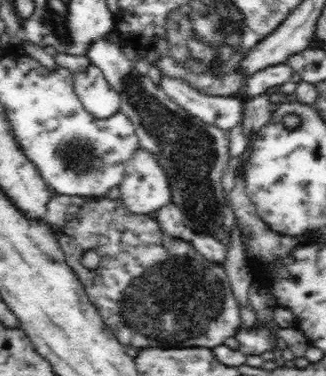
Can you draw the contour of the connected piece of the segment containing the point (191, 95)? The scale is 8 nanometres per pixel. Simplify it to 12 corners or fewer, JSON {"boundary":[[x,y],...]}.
{"boundary":[[182,78],[159,85],[189,116],[228,131],[245,99],[204,95]]}

